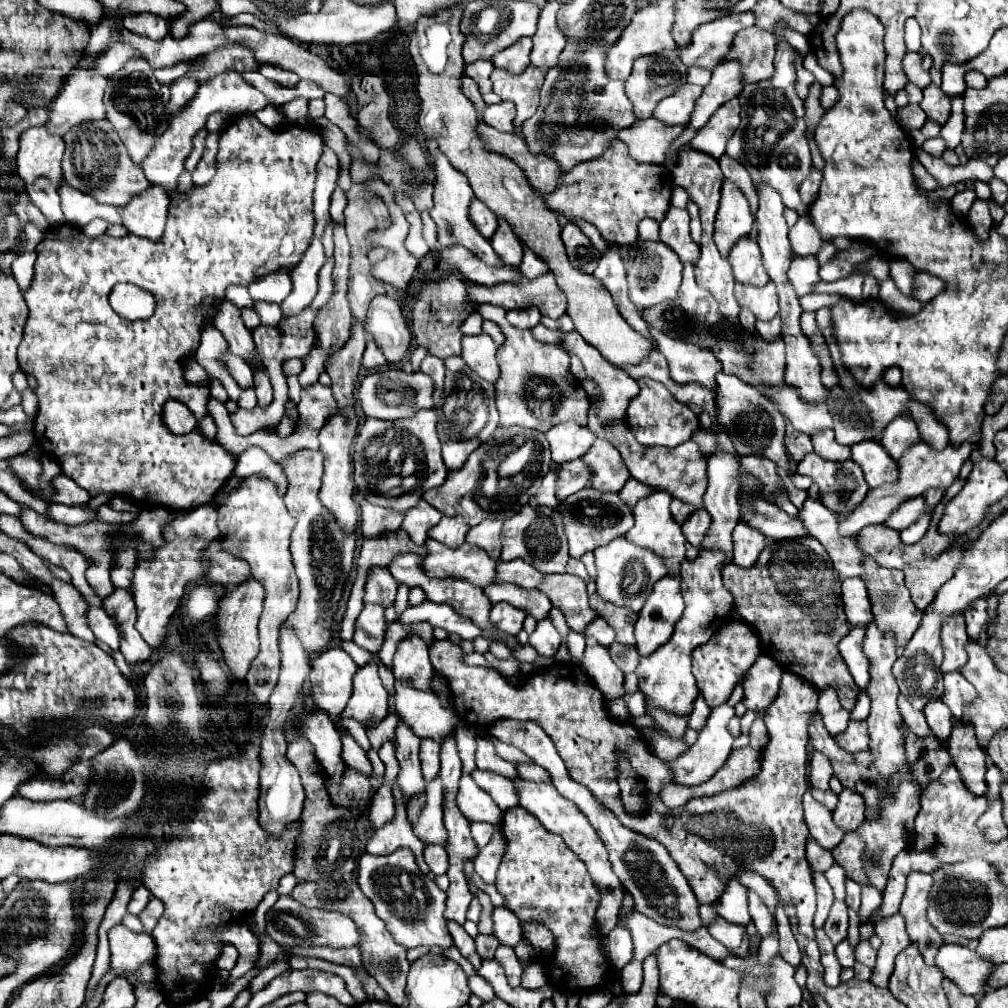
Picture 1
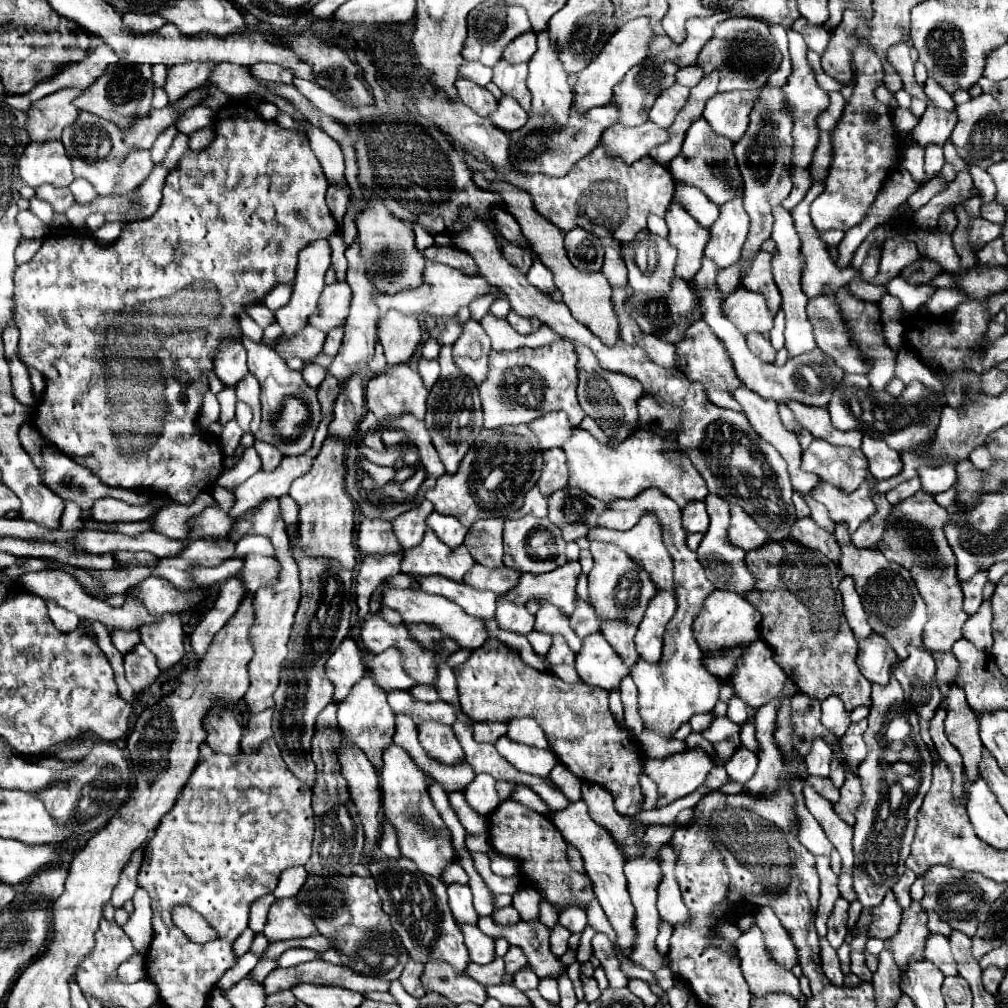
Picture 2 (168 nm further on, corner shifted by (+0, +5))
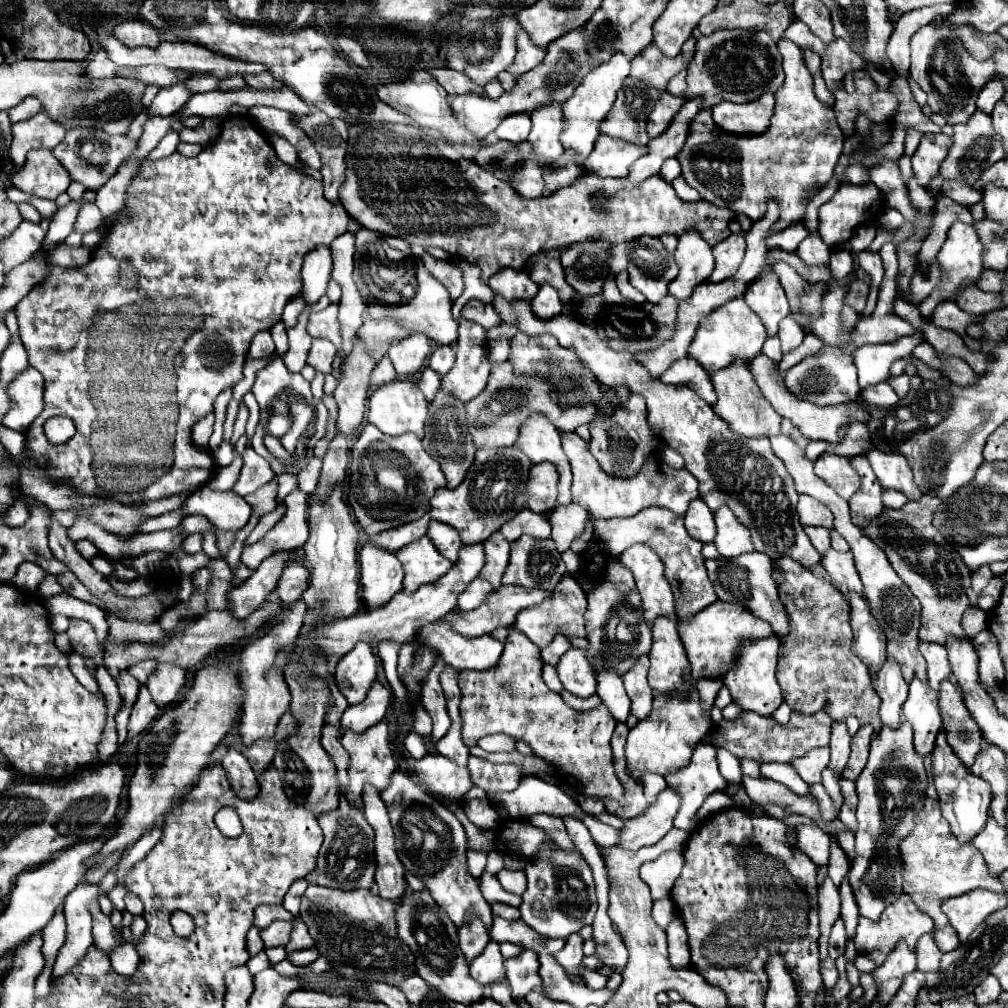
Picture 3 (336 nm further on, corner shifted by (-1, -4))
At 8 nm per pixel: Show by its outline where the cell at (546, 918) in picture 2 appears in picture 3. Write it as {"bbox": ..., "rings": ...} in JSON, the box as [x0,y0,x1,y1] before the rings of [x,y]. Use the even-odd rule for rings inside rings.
{"bbox":[520,845,596,937],"rings":[[[556,845],[544,847],[534,859],[526,865],[526,877],[528,877],[528,889],[522,895],[520,915],[522,921],[526,921],[534,931],[538,931],[544,937],[570,937],[584,925],[592,925],[594,913],[596,913],[596,895],[594,895],[594,881],[592,871],[578,855],[578,851],[562,851]]]}

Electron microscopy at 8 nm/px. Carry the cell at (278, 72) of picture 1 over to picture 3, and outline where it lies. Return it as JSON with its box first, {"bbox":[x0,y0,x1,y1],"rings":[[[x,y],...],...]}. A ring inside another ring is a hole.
{"bbox":[246,71,284,89],"rings":[[[262,71],[262,73],[256,73],[256,75],[246,75],[246,85],[248,87],[254,87],[254,89],[278,89],[282,87],[284,83],[278,83],[278,79],[274,79],[270,75],[270,71]]]}

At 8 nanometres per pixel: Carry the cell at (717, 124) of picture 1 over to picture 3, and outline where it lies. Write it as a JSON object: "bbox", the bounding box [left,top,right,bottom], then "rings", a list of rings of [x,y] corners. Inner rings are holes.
{"bbox":[712,93,774,135],"rings":[[[766,93],[750,103],[722,101],[712,109],[712,119],[720,131],[730,135],[758,135],[766,131],[774,115],[774,93]]]}

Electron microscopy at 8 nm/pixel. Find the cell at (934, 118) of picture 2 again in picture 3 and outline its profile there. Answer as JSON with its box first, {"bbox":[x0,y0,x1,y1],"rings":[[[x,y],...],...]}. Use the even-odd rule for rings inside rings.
{"bbox":[912,143,948,187],"rings":[[[920,143],[912,155],[912,169],[916,181],[926,187],[930,179],[938,173],[940,163],[948,155],[948,143]]]}

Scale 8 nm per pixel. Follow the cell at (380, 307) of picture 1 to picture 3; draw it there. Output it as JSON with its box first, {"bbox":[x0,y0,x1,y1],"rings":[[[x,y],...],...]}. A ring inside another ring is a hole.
{"bbox":[388,335,430,377],"rings":[[[410,335],[394,345],[390,345],[388,357],[396,369],[396,373],[400,377],[418,373],[424,367],[424,361],[430,353],[430,343],[426,339],[426,335]]]}

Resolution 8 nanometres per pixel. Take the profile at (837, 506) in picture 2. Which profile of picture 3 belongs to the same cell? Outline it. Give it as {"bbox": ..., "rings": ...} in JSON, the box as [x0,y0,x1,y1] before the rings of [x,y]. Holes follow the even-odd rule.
{"bbox":[798,495,832,527],"rings":[[[800,495],[798,501],[798,517],[802,525],[820,525],[820,527],[832,527],[832,515],[830,509],[820,503],[818,499],[810,497],[810,495]]]}

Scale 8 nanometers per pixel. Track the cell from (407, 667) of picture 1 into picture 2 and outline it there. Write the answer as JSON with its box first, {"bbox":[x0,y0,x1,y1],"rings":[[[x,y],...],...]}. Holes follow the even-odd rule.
{"bbox":[369,648,415,692],"rings":[[[395,648],[385,650],[383,654],[377,654],[369,662],[371,668],[371,678],[373,682],[383,688],[385,692],[389,690],[409,690],[415,686],[413,678],[407,676],[407,672],[401,666],[401,654]]]}

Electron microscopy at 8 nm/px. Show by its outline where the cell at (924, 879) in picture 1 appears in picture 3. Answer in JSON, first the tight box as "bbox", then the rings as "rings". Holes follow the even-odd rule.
{"bbox":[872,941,916,1003],"rings":[[[898,941],[898,945],[890,951],[882,967],[878,967],[872,975],[878,983],[880,1003],[890,1003],[898,987],[902,985],[904,975],[916,971],[916,951],[906,945],[906,941]]]}

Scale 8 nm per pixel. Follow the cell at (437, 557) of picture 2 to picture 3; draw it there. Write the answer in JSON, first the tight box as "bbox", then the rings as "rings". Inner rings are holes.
{"bbox":[396,537,454,593],"rings":[[[422,537],[410,543],[402,551],[398,551],[396,557],[400,559],[404,573],[406,573],[404,577],[406,593],[414,593],[420,585],[436,583],[442,575],[450,571],[450,567],[454,567],[452,561],[448,561],[446,557],[438,553],[430,537]]]}

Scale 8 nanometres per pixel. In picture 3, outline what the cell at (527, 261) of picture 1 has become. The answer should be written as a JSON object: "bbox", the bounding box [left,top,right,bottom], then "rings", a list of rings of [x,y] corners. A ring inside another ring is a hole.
{"bbox":[530,283,562,319],"rings":[[[542,283],[538,287],[538,293],[534,295],[534,301],[530,301],[530,305],[532,305],[532,311],[542,319],[554,317],[562,311],[562,301],[558,299],[558,291],[548,283]]]}

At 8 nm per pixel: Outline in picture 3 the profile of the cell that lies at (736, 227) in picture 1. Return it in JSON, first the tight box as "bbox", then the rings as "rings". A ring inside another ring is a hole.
{"bbox":[708,231,746,283],"rings":[[[742,231],[738,235],[730,235],[724,241],[714,245],[716,267],[714,267],[712,275],[708,277],[710,283],[718,283],[718,281],[724,281],[724,279],[730,279],[738,271],[738,267],[742,263],[742,257],[744,257],[744,249],[746,249],[744,237],[746,237],[746,231]]]}

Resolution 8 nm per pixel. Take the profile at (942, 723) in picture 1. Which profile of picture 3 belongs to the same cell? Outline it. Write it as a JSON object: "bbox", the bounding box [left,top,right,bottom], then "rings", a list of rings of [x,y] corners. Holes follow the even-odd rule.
{"bbox":[932,731,990,843],"rings":[[[944,731],[938,733],[934,751],[932,751],[932,769],[934,769],[934,785],[938,791],[938,799],[942,805],[942,815],[948,819],[952,833],[956,835],[956,839],[962,839],[962,843],[970,841],[974,835],[978,835],[978,831],[982,831],[982,827],[986,825],[988,819],[988,807],[990,807],[990,787],[988,783],[980,777],[976,777],[974,773],[970,773],[964,763],[954,755],[954,751],[950,749],[950,745],[946,743],[946,735]]]}

